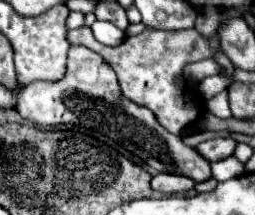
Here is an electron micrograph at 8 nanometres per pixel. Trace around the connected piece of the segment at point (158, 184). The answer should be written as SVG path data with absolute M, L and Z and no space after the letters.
M71 46L67 72L59 82L35 82L23 88L19 92L17 112L39 128L49 128L57 124L75 124L105 134L107 138L125 146L131 154L145 160L145 164L155 172L167 172L153 176L151 188L157 192L163 194L187 192L195 186L195 182L211 178L209 162L199 152L195 152L195 148L185 146L181 136L167 132L149 108L143 108L127 100L119 90L119 82L111 66L99 54L95 54L85 46Z

